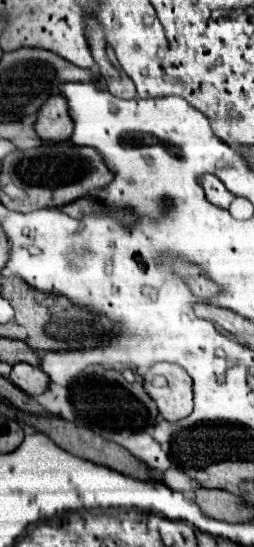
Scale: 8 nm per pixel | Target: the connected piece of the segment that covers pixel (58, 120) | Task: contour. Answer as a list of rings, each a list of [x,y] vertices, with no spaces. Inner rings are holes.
[[[63,96],[49,98],[37,116],[35,132],[43,142],[67,142],[73,132],[73,120],[69,118],[69,108]]]

